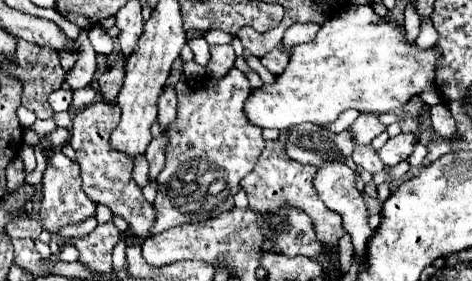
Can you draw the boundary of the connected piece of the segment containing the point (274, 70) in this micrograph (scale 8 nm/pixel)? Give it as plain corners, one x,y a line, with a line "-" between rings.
274,49
272,53
266,53
266,55
264,55
264,67
266,67
274,77
282,75
282,71
286,69
286,65
288,65
288,55
286,55
284,51
280,51
280,49

